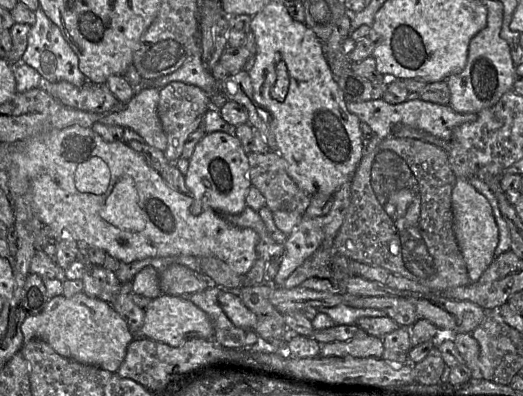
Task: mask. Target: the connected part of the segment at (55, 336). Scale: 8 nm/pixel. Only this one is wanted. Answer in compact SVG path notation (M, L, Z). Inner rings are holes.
M80 292L73 297L66 298L63 295L50 298L45 308L37 315L27 315L21 325L23 342L39 338L48 343L56 353L78 363L98 367L115 373L124 361L129 343L133 340L127 323L112 308L112 306L100 299L89 297Z

